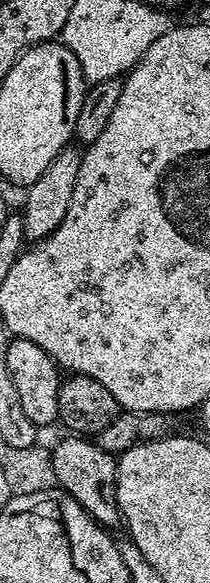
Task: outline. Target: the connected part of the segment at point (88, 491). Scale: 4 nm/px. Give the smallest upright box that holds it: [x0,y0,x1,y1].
[51,435,121,527]

